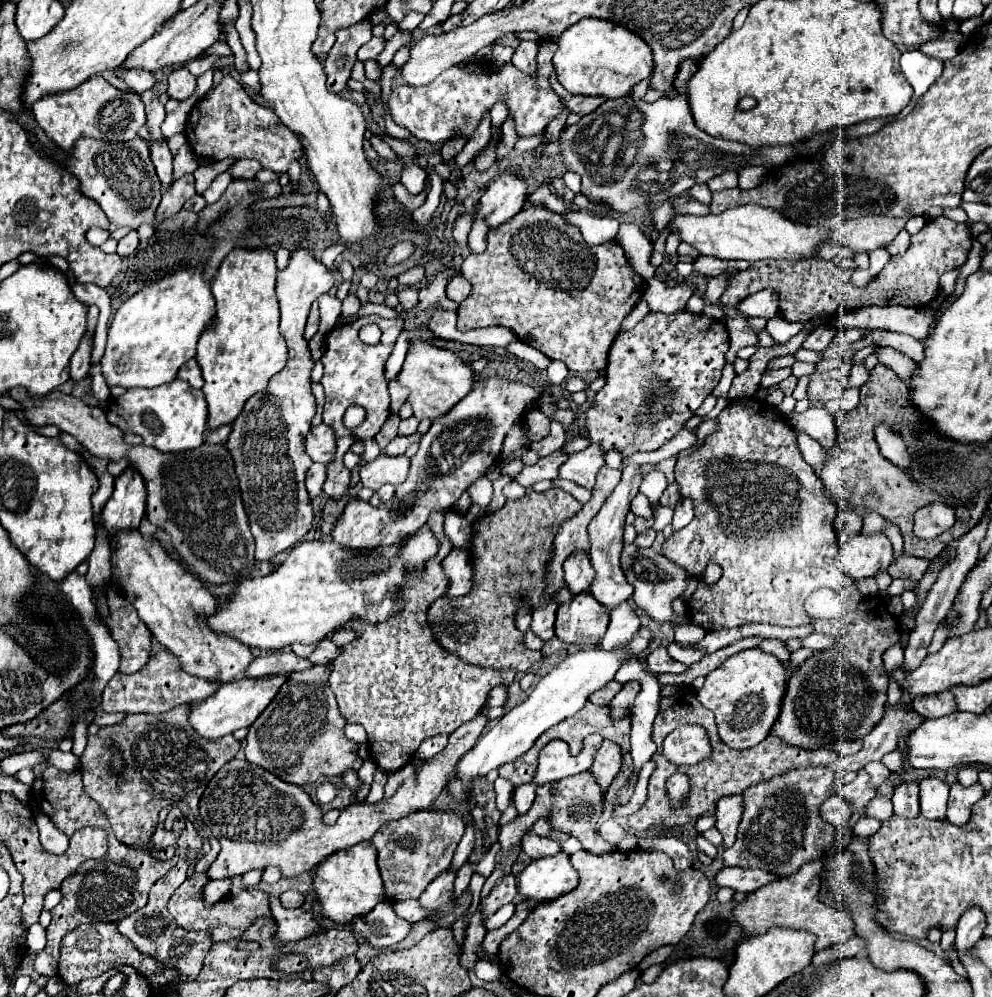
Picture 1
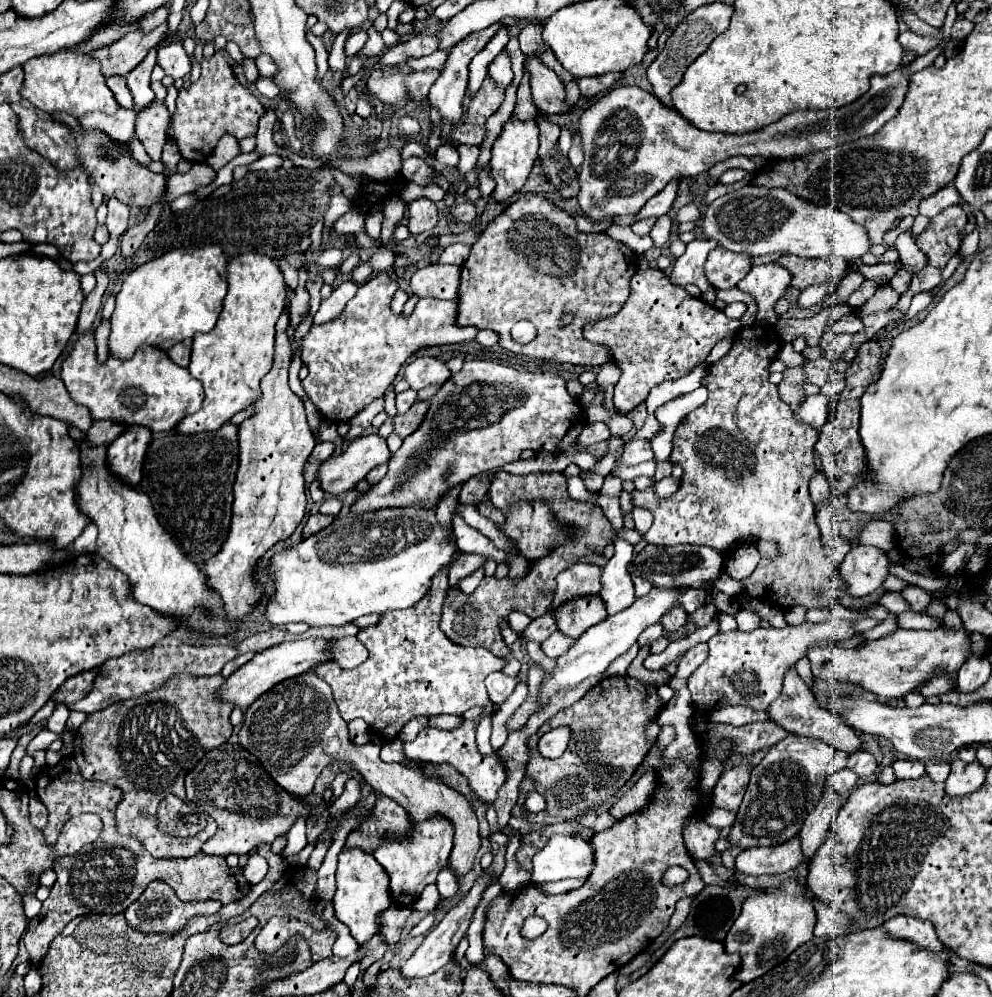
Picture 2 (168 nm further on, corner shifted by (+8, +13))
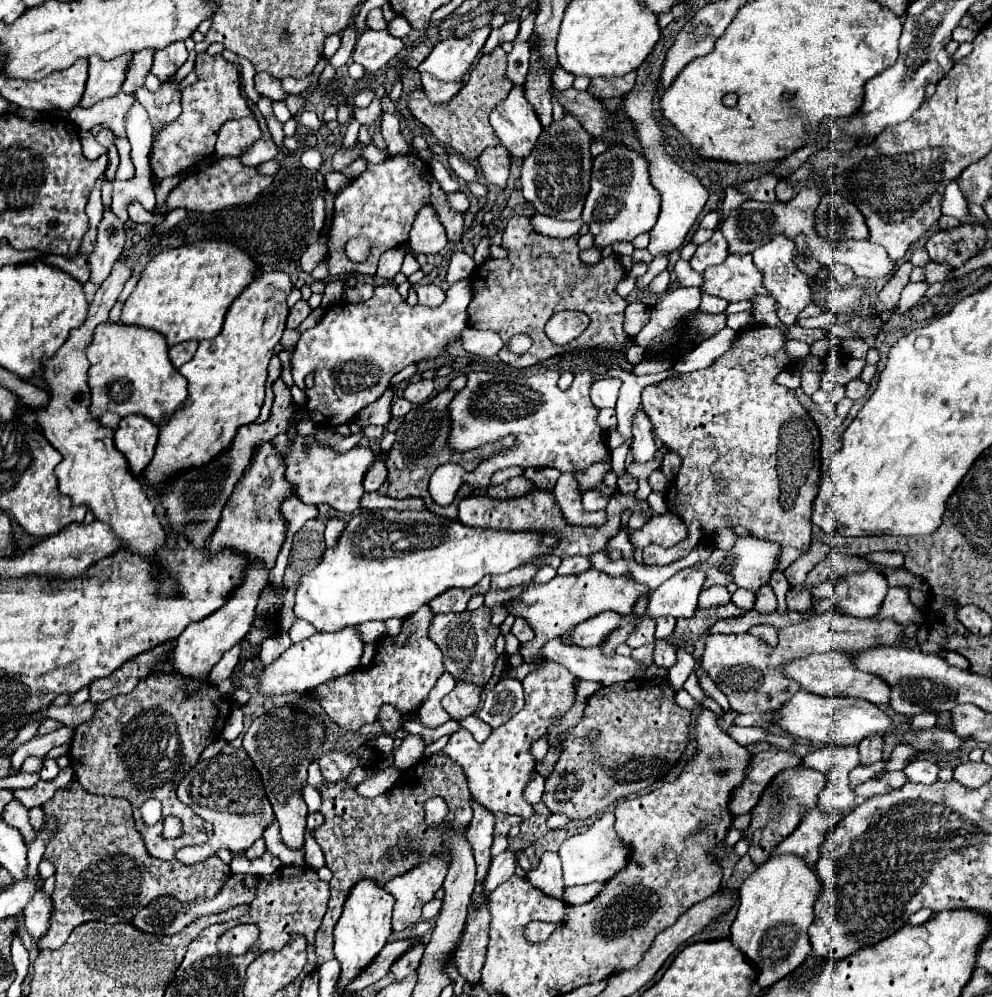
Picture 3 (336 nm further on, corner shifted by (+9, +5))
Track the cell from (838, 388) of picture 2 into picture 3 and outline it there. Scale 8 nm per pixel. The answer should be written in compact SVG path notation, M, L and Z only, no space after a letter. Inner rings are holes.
M852 380L846 385L846 396L851 397L852 400L861 398L866 392L867 384L862 380Z

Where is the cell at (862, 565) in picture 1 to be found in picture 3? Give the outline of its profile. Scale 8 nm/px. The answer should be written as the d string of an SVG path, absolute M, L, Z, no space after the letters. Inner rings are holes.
M871 565L867 571L832 579L836 583L834 591L843 592L833 603L853 617L873 617L889 589L877 565Z

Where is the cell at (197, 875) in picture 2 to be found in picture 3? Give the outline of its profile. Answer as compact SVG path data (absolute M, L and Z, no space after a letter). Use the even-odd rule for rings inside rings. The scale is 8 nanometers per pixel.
M77 781L57 789L43 805L43 811L57 821L57 831L49 839L43 855L43 859L55 865L55 891L51 897L55 911L51 913L47 935L37 943L39 951L59 949L75 925L87 921L103 921L109 925L131 921L141 907L161 895L173 895L183 903L213 899L221 891L225 877L231 875L229 865L217 855L195 865L151 857L133 825L131 803L127 799L87 793Z

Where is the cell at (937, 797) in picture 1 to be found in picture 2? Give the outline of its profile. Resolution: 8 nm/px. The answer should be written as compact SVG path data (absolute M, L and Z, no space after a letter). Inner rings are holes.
M948 763L928 765L928 767L926 767L926 773L932 777L932 781L942 783L942 781L946 781L946 777L948 777L948 773L950 773L950 765L948 765Z

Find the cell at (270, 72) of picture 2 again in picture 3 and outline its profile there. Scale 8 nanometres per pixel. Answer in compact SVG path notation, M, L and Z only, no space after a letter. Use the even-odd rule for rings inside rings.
M285 77L285 79L279 79L281 81L281 89L285 93L293 93L293 95L299 95L305 91L305 87L309 85L309 77L305 79L295 79L295 77Z

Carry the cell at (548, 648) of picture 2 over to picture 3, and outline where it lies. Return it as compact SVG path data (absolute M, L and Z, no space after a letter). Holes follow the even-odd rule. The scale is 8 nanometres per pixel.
M561 639L548 641L541 649L541 657L571 669L571 673L579 679L599 681L603 685L629 681L639 669L643 669L643 663L635 661L633 657L615 655L611 659L603 659L597 647L585 649L577 645L567 645Z

